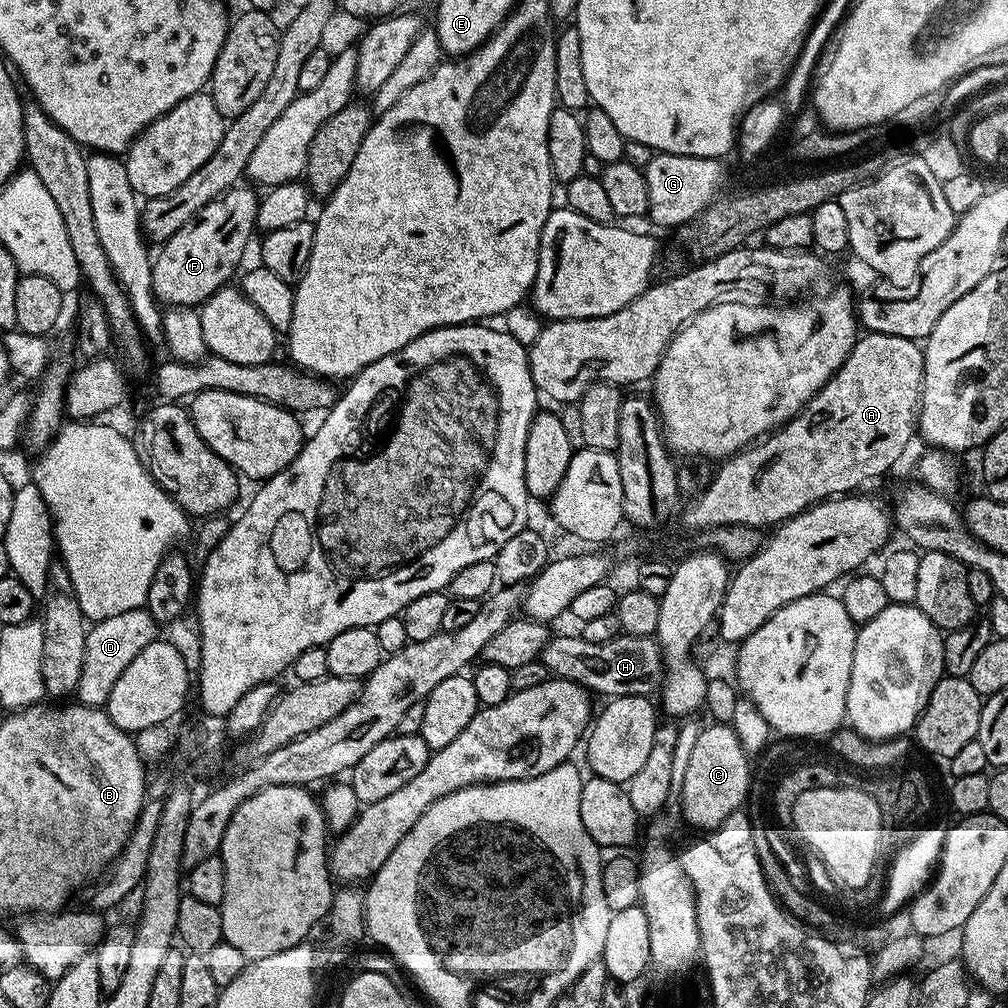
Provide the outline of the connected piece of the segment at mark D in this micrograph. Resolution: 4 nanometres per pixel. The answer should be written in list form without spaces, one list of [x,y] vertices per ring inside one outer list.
[[[145,607],[123,611],[122,614],[109,613],[93,623],[87,634],[82,673],[74,693],[77,701],[92,708],[105,707],[110,691],[114,690],[114,685],[122,676],[122,671],[126,670],[130,662],[150,642],[159,637],[158,631],[160,625]]]

